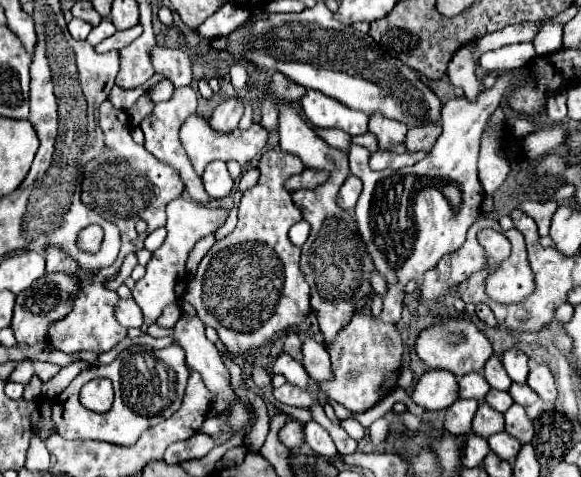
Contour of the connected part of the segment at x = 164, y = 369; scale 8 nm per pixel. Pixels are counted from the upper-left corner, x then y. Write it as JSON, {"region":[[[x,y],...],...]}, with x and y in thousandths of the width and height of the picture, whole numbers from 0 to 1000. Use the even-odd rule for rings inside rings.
{"region":[[[296,721],[279,734],[262,734],[255,725],[227,725],[213,734],[193,763],[165,767],[138,780],[127,801],[90,843],[90,876],[100,893],[100,910],[114,922],[172,922],[203,935],[231,935],[248,901],[289,881],[313,847],[327,771],[317,755],[317,734]],[[165,788],[189,792],[196,805],[196,851],[182,868],[165,868],[145,860],[138,847],[136,824],[145,807]],[[100,851],[110,855],[100,881]]]}

